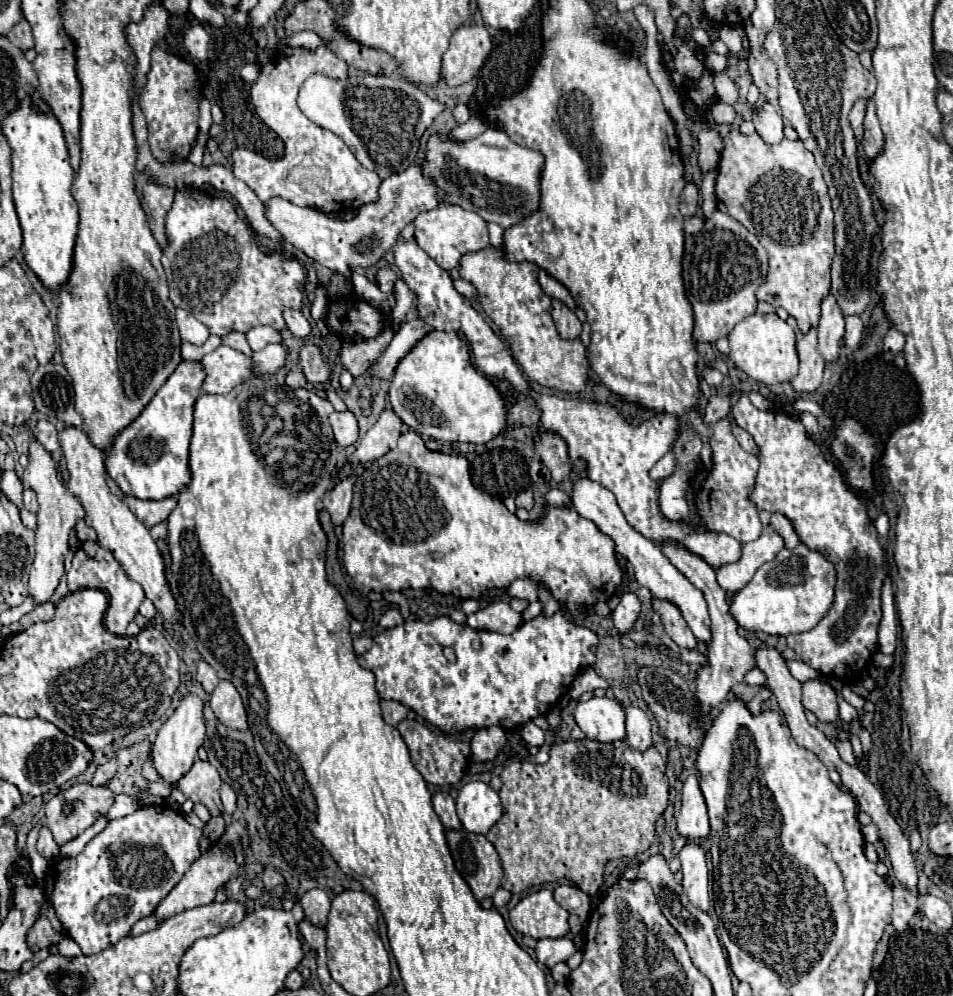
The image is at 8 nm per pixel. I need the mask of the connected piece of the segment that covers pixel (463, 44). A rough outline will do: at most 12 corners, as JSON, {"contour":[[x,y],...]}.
{"contour":[[483,25],[459,27],[443,55],[449,87],[477,75],[493,49]]}

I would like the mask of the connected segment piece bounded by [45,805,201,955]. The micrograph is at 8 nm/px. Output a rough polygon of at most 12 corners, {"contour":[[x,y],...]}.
{"contour":[[139,807],[47,875],[83,955],[153,913],[201,829]]}

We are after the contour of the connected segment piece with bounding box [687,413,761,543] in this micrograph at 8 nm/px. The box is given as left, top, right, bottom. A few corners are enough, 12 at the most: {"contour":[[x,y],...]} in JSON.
{"contour":[[727,419],[687,421],[707,443],[713,473],[695,501],[709,531],[741,543],[761,535],[749,495],[759,459],[741,449]]}

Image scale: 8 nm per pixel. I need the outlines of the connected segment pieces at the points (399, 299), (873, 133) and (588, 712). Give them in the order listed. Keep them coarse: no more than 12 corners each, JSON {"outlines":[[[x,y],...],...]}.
{"outlines":[[[395,282],[392,325],[399,327],[413,305],[414,293]],[[869,99],[865,115],[865,155],[875,159],[883,151],[883,131]],[[591,697],[573,713],[595,741],[625,741],[617,699]]]}

